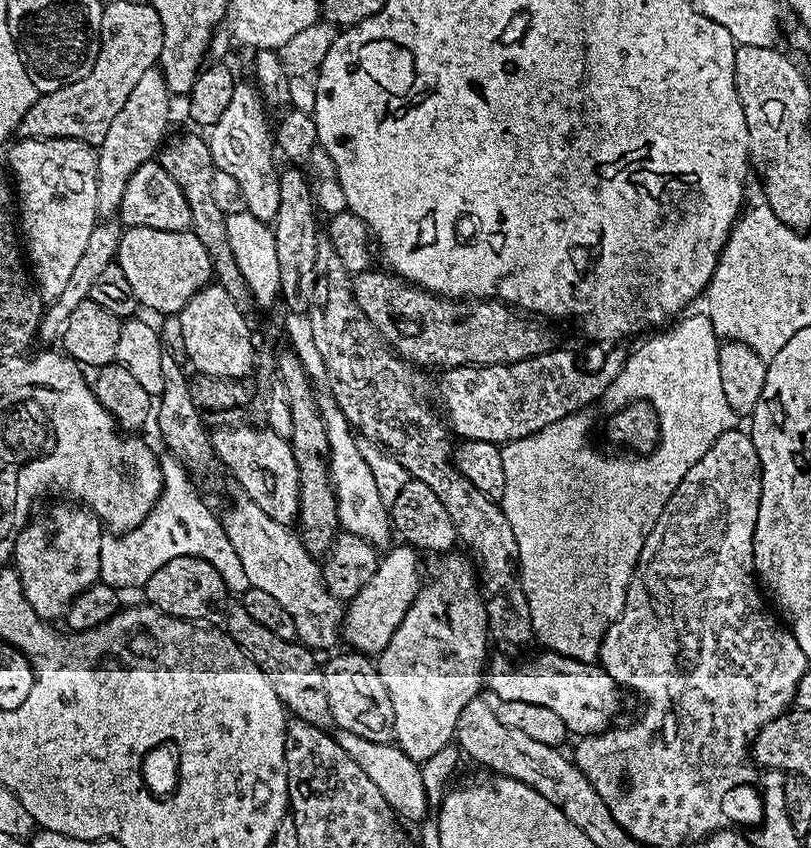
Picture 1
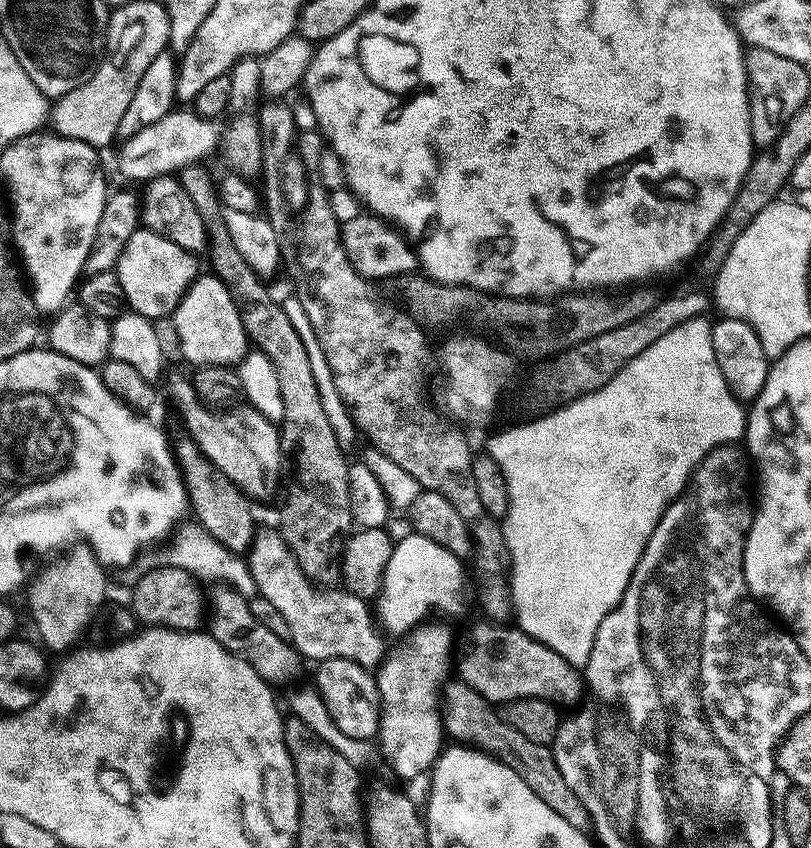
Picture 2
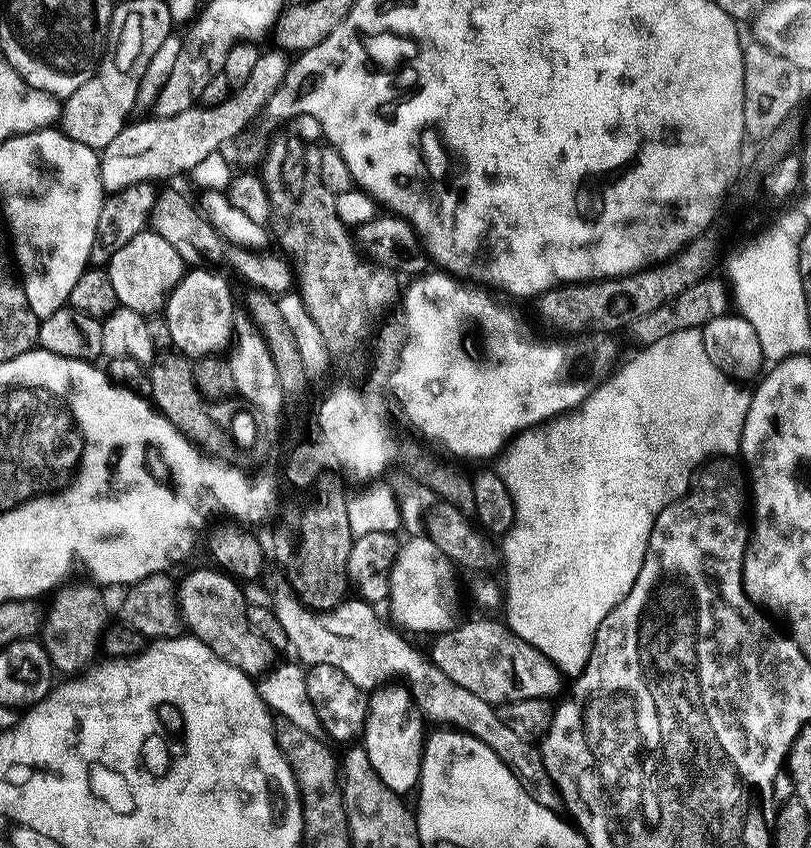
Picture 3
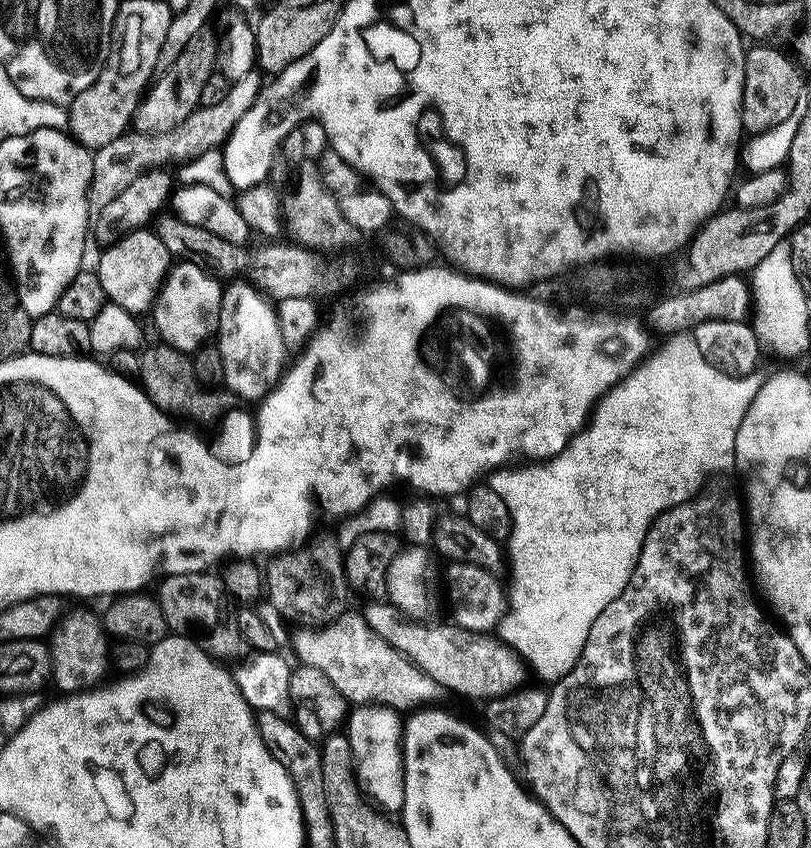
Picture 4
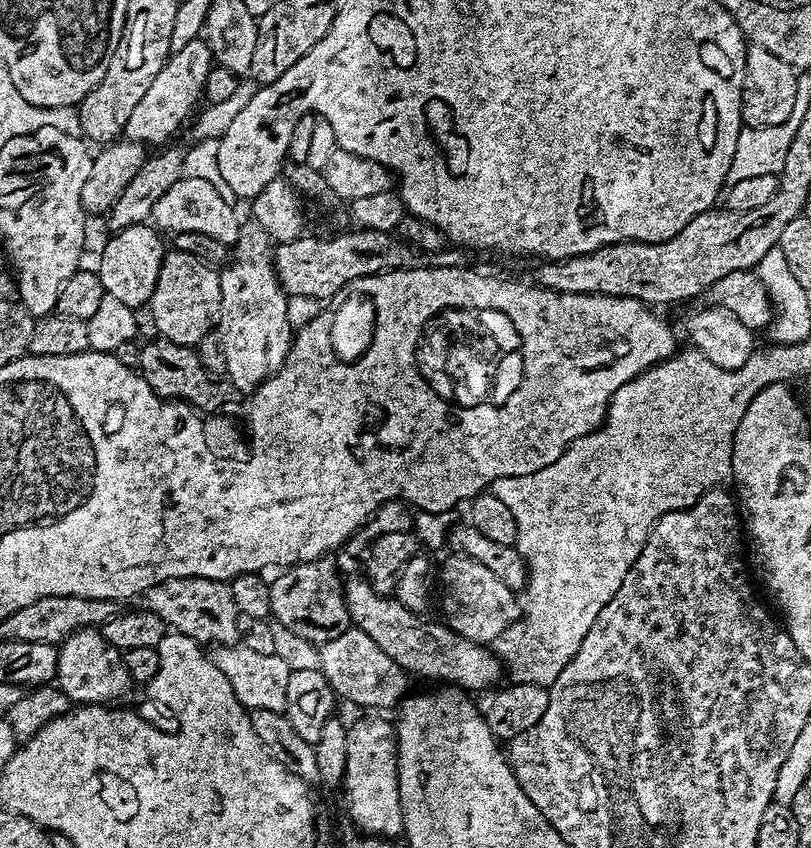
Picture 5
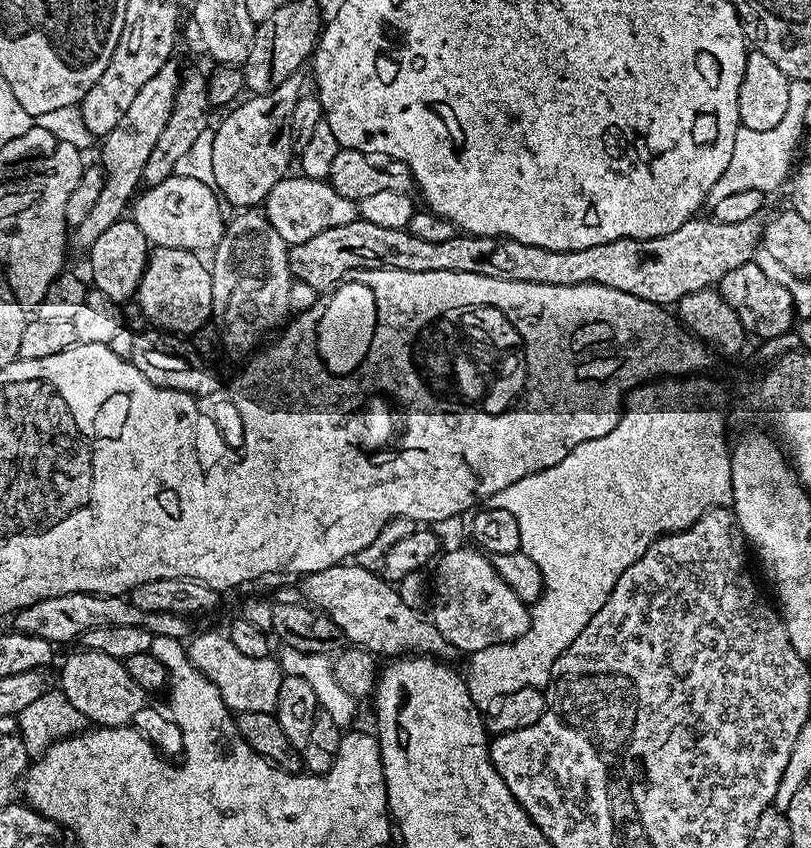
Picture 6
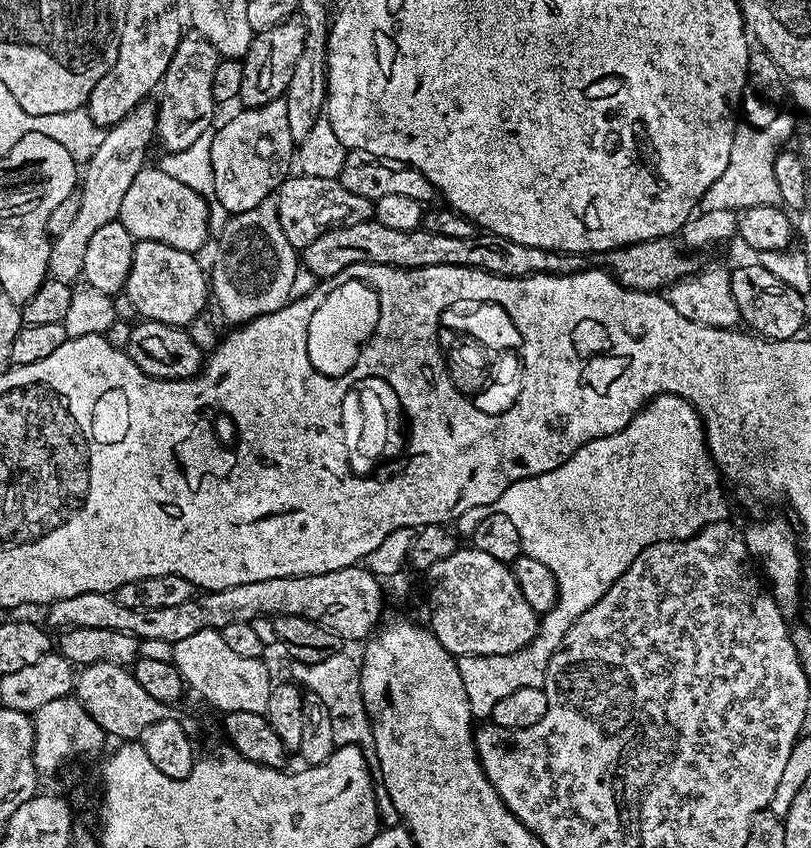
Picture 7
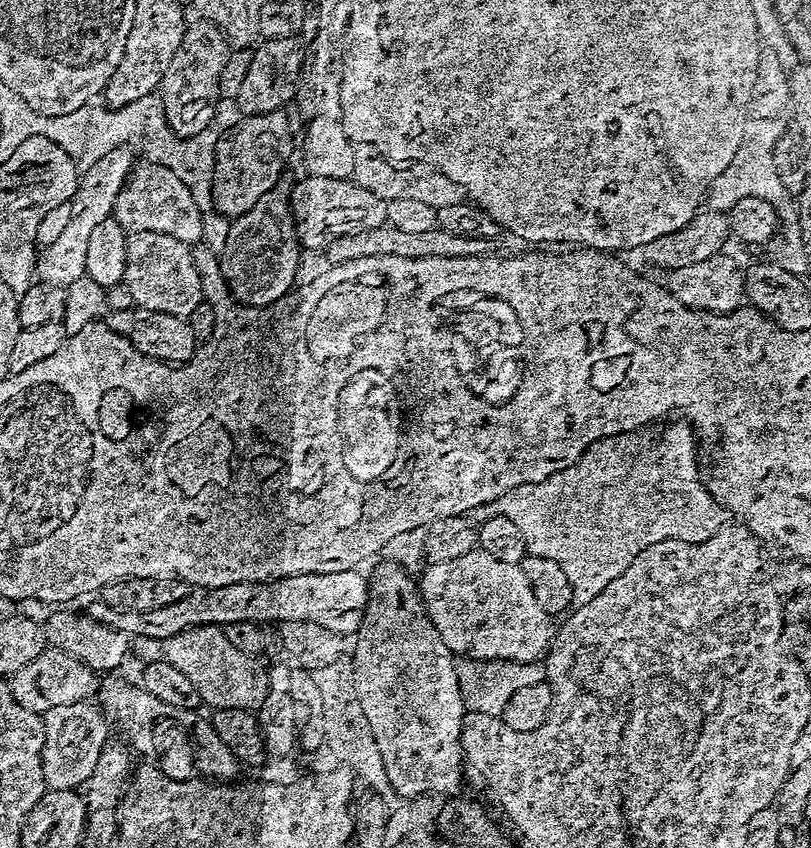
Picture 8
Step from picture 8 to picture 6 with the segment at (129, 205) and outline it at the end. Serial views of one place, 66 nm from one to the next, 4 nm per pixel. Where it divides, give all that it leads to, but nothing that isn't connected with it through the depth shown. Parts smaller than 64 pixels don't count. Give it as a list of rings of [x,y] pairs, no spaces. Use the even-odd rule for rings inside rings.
[[[173,174],[166,178],[166,182],[145,187],[143,192],[144,197],[131,205],[130,216],[135,220],[138,230],[146,234],[149,245],[181,248],[197,254],[203,253],[203,248],[214,250],[220,245],[226,227],[226,216],[220,213],[222,200],[213,186]]]

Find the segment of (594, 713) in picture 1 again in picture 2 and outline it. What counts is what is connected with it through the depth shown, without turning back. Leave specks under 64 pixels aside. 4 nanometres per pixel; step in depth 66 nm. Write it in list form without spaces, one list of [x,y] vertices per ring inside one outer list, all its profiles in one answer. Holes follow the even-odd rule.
[[[481,623],[472,628],[472,645],[460,660],[458,676],[493,706],[503,706],[522,698],[550,700],[557,706],[565,706],[585,695],[586,684],[581,669],[566,662],[562,654],[530,639],[519,627]]]

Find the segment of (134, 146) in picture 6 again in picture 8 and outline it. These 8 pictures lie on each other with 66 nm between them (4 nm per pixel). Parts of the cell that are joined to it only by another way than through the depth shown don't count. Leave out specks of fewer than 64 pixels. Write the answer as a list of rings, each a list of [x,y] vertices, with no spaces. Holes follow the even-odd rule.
[[[124,148],[110,150],[79,175],[76,193],[70,201],[70,222],[62,230],[62,235],[37,255],[34,276],[39,283],[67,290],[86,274],[86,245],[90,243],[90,233],[101,222],[113,219],[118,194],[134,166],[126,154]]]

